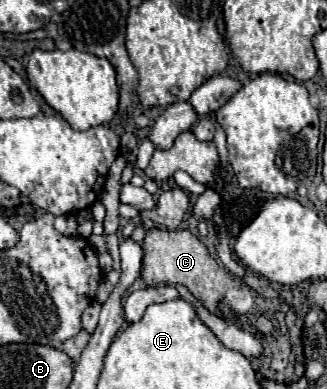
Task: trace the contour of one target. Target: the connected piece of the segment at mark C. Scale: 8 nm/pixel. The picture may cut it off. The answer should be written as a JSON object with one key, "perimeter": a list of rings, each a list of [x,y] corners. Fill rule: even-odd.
{"perimeter":[[[152,228],[146,232],[146,238],[142,242],[142,250],[144,250],[144,260],[142,260],[142,278],[148,286],[158,286],[158,284],[182,284],[186,286],[192,296],[206,306],[212,314],[232,320],[230,314],[234,316],[242,316],[242,314],[264,314],[264,316],[272,316],[274,312],[270,310],[268,298],[256,294],[248,284],[244,284],[240,278],[228,274],[224,268],[220,268],[220,264],[210,256],[208,248],[198,240],[198,236],[194,236],[190,230],[158,230]],[[234,288],[240,296],[240,306],[238,310],[234,308]],[[246,292],[250,292],[250,306],[244,312],[244,302],[242,298],[246,296]],[[258,296],[262,298],[258,302]]]}

